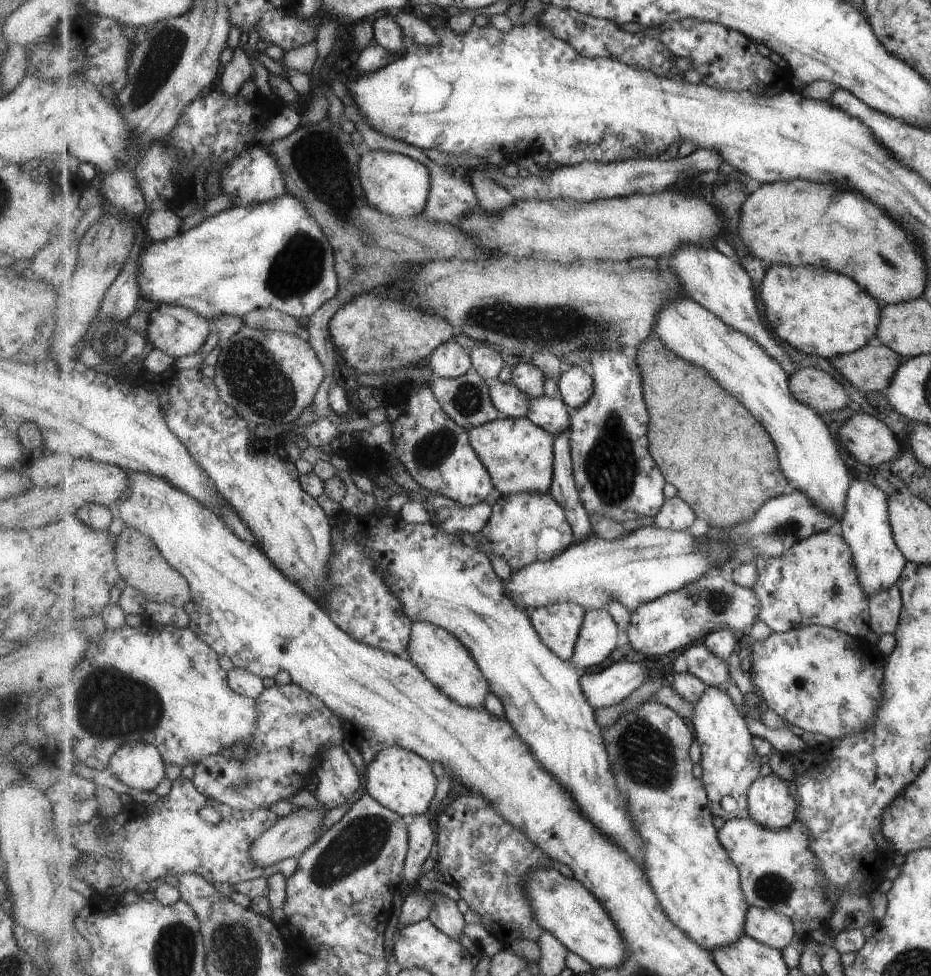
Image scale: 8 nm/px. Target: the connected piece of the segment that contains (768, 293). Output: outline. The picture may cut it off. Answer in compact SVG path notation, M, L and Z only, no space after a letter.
M769 266L762 280L760 296L765 306L768 322L776 334L786 343L809 355L824 359L843 355L864 347L868 342L877 339L877 328L880 322L879 301L876 301L854 278L837 271L809 266Z

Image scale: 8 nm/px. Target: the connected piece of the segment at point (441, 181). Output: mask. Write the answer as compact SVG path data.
M407 144L407 148L401 148L401 154L411 154L413 158L423 162L427 160L425 164L432 173L432 191L422 217L455 225L465 215L479 208L480 202L469 175L463 180L455 178L412 144Z

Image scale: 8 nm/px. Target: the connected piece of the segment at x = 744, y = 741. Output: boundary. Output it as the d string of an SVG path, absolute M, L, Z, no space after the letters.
M709 687L699 702L694 703L695 714L691 718L691 726L695 729L696 741L700 742L702 748L703 776L701 780L708 792L709 800L712 801L712 813L721 819L728 821L732 818L742 816L749 810L748 792L753 782L761 774L761 755L753 748L754 734L749 730L746 718L733 704L731 696L717 687Z

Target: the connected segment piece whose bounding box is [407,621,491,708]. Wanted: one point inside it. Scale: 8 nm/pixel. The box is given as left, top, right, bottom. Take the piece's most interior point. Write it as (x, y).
(441, 655)

